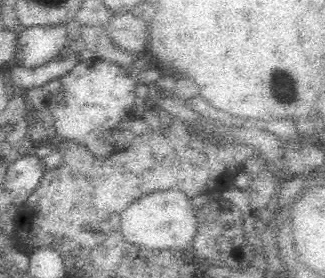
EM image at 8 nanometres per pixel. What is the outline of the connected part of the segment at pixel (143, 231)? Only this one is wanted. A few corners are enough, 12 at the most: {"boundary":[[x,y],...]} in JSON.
{"boundary":[[184,189],[145,195],[121,213],[131,243],[190,248],[201,200]]}

